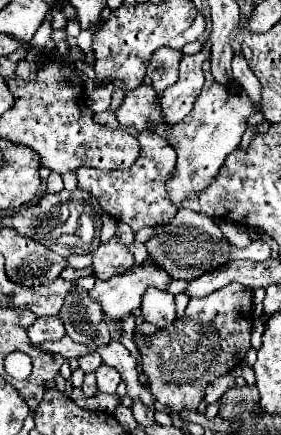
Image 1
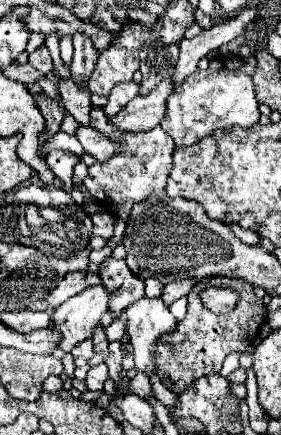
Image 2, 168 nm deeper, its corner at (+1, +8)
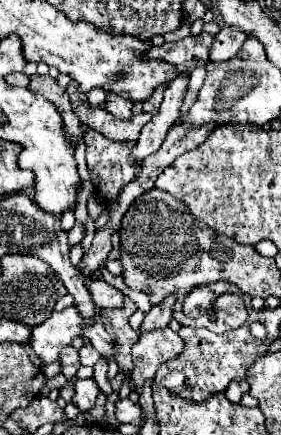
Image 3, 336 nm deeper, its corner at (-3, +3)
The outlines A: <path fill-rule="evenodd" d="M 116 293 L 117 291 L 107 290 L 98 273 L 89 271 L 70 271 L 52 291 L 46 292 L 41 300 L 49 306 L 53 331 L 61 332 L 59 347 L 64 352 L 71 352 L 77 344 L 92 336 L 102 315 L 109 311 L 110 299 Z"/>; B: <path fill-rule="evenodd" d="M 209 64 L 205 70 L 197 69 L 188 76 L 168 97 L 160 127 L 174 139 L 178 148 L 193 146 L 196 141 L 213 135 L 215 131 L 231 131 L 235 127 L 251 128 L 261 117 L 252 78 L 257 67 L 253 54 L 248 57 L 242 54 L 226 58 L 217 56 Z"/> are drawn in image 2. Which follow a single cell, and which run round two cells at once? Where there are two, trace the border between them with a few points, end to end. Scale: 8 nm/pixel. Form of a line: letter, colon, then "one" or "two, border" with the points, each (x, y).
A: two, border (100, 283), (95, 283), (68, 297), (52, 312)
B: one

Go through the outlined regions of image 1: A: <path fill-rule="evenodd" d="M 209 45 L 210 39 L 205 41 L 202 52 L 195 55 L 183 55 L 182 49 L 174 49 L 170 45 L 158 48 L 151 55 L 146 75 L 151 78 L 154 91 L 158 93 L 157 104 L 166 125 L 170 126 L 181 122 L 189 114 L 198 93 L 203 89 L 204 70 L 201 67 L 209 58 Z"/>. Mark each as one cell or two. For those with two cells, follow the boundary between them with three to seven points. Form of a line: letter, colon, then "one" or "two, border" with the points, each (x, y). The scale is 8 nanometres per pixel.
A: two, border (184, 55), (178, 65), (178, 77), (171, 85), (158, 94)

